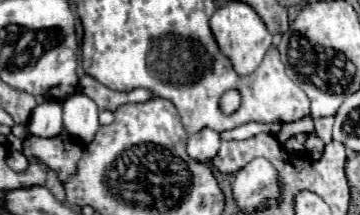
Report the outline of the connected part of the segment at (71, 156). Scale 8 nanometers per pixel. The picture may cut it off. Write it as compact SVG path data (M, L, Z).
M65 131L51 139L43 139L35 135L29 135L27 139L23 139L23 155L37 157L45 165L53 167L53 171L61 175L61 181L73 175L81 159L81 153L83 153L83 145Z

